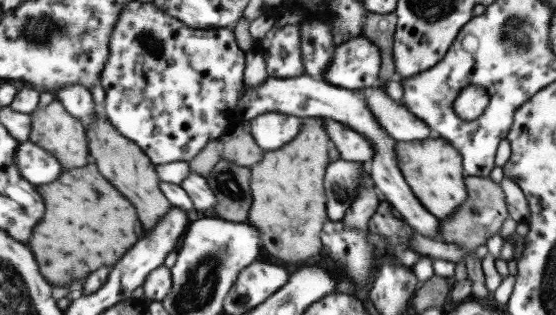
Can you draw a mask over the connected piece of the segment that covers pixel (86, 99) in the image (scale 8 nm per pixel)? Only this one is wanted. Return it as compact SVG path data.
M74 84L59 89L55 93L55 97L60 99L65 108L78 119L82 120L86 126L93 118L93 115L99 109L99 106L94 104L92 93L83 85Z

